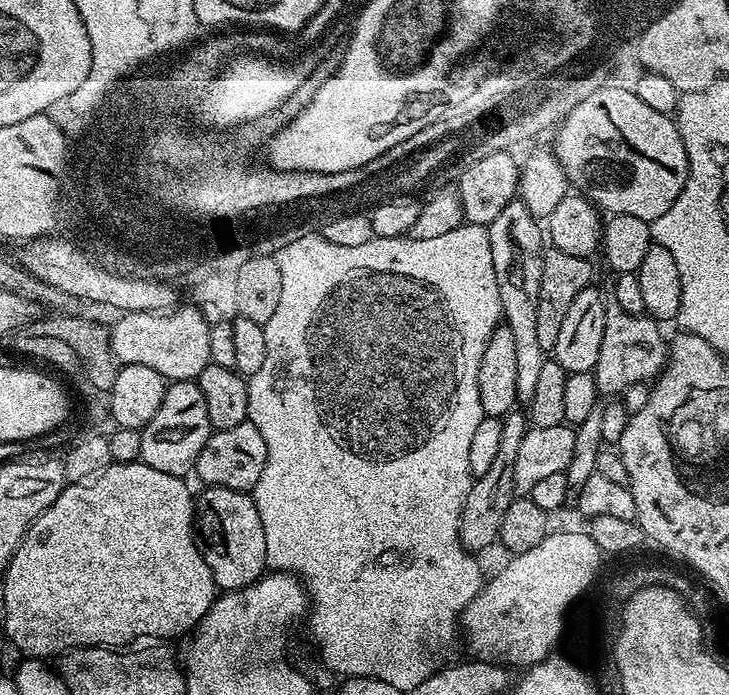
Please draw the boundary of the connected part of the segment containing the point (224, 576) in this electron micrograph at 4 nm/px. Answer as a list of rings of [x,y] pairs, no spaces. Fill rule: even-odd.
[[[208,486],[201,496],[194,500],[194,535],[196,545],[200,547],[206,566],[210,566],[210,574],[214,578],[217,589],[224,592],[236,592],[239,588],[249,588],[255,580],[265,575],[266,534],[262,534],[262,518],[258,518],[258,506],[252,501],[251,495],[238,490],[230,490],[222,486]]]

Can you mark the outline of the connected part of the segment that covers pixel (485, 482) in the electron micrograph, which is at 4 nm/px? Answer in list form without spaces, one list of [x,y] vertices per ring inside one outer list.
[[[513,410],[503,417],[502,439],[498,445],[498,454],[486,474],[475,477],[472,488],[466,494],[466,502],[460,515],[460,543],[473,554],[480,554],[483,548],[488,548],[499,541],[502,530],[502,518],[517,495],[514,486],[514,462],[518,458],[518,446],[522,446],[522,438],[530,427],[529,421],[520,413]]]

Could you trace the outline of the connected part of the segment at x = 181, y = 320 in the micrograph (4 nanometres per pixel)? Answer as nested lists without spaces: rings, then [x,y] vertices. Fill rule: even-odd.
[[[173,307],[167,311],[125,312],[117,315],[116,325],[111,325],[110,339],[113,357],[121,365],[137,364],[150,366],[150,370],[158,370],[164,379],[196,380],[202,374],[210,358],[210,330],[212,324],[209,317],[199,307]]]

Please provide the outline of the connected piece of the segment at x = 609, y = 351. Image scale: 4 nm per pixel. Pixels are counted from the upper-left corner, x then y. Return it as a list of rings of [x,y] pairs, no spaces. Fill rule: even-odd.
[[[615,302],[608,304],[606,330],[602,330],[602,350],[594,369],[596,389],[601,397],[616,398],[632,383],[651,381],[659,377],[668,363],[669,341],[660,333],[661,325],[651,316],[626,314]]]

